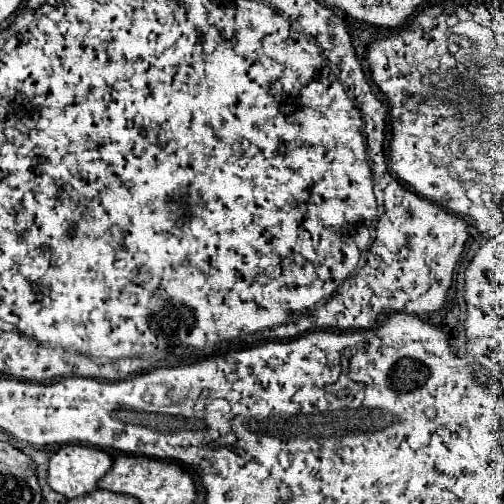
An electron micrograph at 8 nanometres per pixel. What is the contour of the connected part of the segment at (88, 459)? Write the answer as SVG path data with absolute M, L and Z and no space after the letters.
M64 445L48 459L48 485L66 499L74 499L94 491L110 465L112 457L102 449Z

